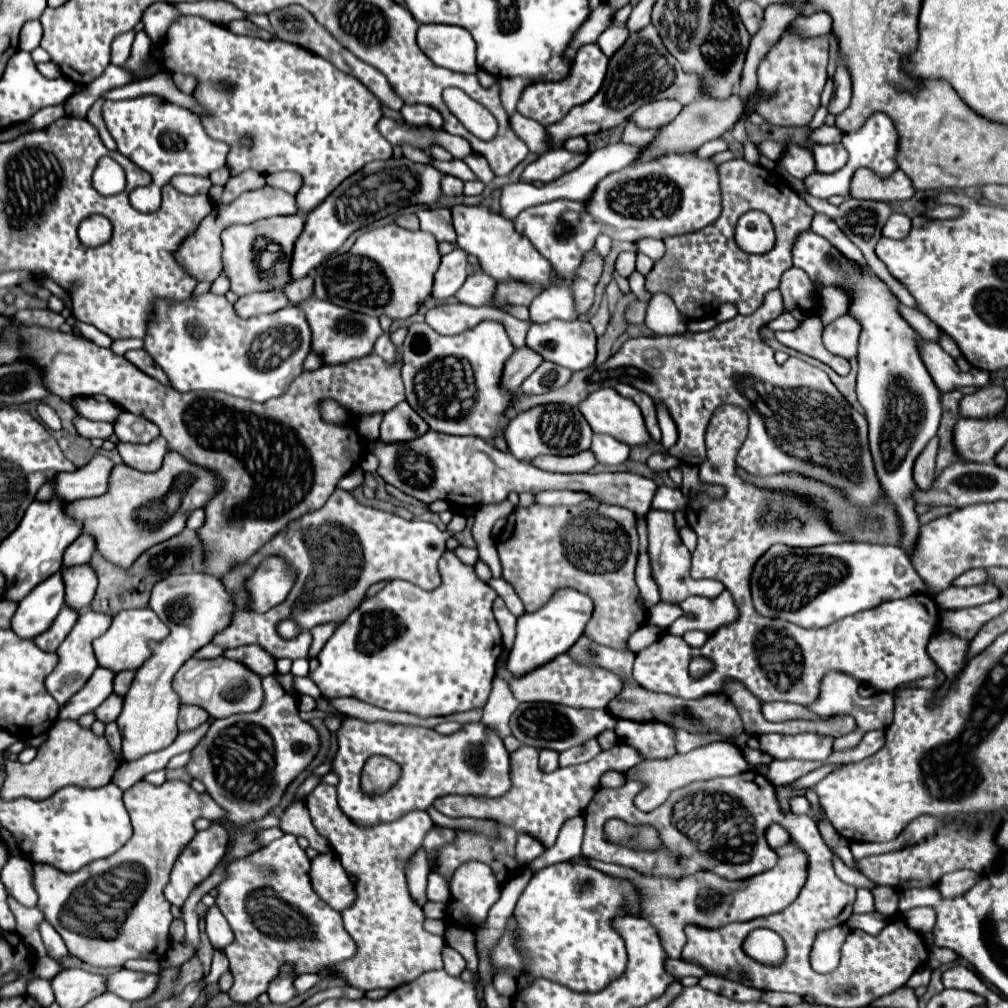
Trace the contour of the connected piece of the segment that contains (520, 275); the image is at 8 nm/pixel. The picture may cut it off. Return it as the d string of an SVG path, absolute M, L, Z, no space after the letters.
M454 205L452 211L452 223L456 231L458 245L468 251L470 255L476 255L482 269L492 275L496 281L504 279L520 279L520 281L536 281L542 285L550 283L550 271L552 265L546 261L530 241L526 241L524 235L520 235L514 229L514 223L510 219L504 219L502 215L494 213L492 209L484 205L468 207L468 205Z

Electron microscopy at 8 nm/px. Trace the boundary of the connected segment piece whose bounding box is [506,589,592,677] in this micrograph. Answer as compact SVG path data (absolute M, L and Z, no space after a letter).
M560 589L554 593L554 597L536 613L524 613L518 619L516 629L516 641L512 651L508 653L506 667L514 677L522 677L540 665L546 665L548 661L556 659L558 655L566 653L582 635L588 619L592 617L592 601L590 597L574 591L574 589Z

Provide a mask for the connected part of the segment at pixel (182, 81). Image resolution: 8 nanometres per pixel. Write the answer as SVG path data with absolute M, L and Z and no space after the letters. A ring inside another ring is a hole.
M174 73L172 79L174 79L176 87L178 87L182 93L188 93L188 95L192 95L194 89L198 87L198 79L196 79L196 77L190 77L190 75L184 75L184 73Z

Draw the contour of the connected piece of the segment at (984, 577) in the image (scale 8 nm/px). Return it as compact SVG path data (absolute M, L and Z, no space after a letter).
M970 569L964 575L960 575L954 581L954 585L956 587L970 587L970 585L984 585L988 581L990 581L990 577L988 577L988 573L984 569Z

